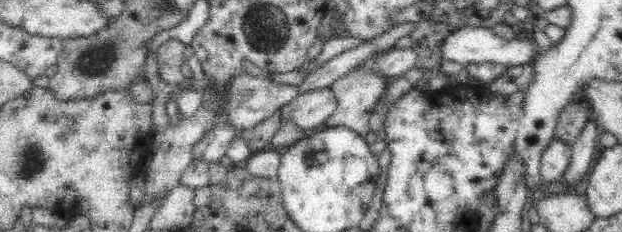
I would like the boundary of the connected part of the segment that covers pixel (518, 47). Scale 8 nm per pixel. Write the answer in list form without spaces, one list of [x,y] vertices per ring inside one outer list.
[[[461,27],[441,43],[441,56],[461,66],[470,63],[495,63],[507,68],[519,67],[531,64],[538,54],[534,40],[518,35],[513,39],[505,39],[495,35],[491,28],[485,27]]]

